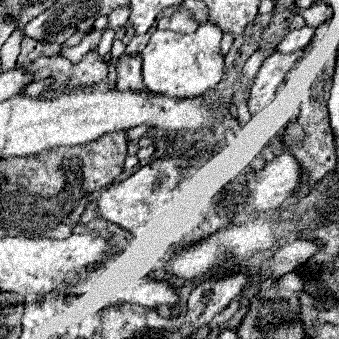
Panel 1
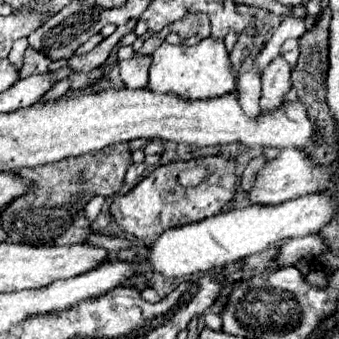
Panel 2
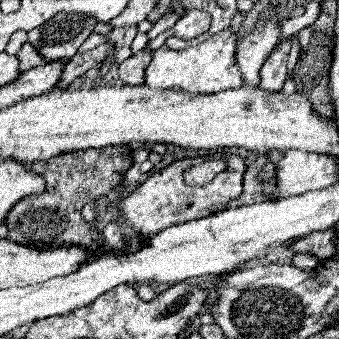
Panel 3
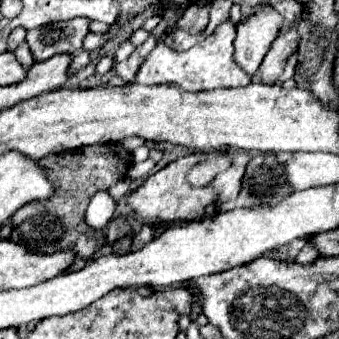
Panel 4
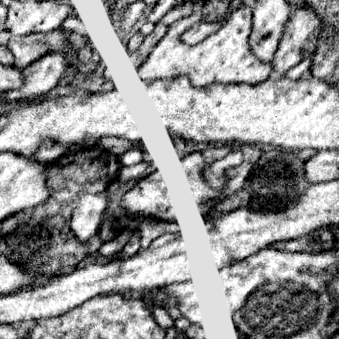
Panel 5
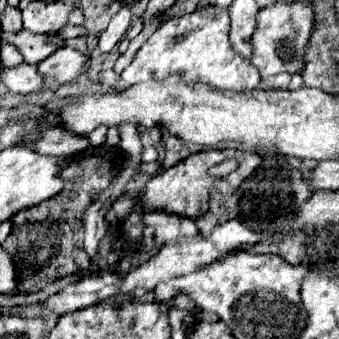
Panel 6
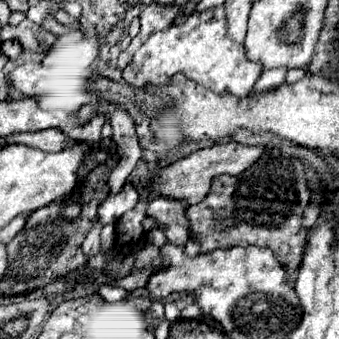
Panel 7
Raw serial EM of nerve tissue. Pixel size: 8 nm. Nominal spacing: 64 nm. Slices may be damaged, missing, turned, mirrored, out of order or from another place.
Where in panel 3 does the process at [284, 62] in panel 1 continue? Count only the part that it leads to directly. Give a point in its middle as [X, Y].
[273, 74]

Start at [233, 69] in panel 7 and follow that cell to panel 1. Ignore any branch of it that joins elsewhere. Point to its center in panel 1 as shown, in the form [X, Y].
[181, 66]

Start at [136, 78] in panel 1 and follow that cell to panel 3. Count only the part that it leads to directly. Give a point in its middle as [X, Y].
[132, 71]

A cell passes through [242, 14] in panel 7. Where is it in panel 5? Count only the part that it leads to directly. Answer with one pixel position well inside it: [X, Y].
[271, 13]

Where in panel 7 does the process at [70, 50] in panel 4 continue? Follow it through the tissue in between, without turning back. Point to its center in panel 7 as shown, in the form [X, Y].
[35, 40]

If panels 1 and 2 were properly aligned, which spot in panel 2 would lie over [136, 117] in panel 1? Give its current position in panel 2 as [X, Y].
[142, 123]

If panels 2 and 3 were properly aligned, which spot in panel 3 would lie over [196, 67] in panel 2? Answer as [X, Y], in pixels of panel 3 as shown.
[198, 66]

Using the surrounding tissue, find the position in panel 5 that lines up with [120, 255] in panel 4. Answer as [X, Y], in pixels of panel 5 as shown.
[106, 261]

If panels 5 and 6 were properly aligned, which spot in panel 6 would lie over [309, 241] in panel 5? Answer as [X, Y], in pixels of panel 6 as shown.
[296, 251]

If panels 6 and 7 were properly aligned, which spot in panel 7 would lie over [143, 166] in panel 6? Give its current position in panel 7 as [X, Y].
[139, 162]

